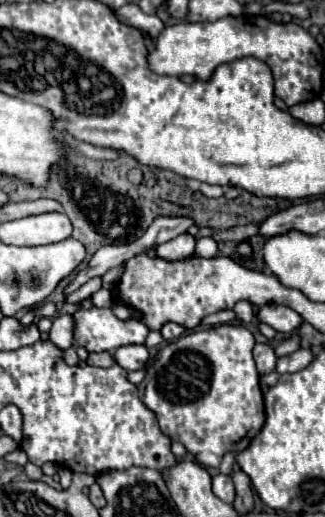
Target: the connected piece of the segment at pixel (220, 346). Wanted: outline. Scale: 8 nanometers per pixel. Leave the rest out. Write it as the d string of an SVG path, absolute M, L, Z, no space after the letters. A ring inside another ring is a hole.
M219 325L203 331L191 331L167 343L167 347L163 347L157 353L153 361L153 379L147 377L139 385L143 403L157 415L161 431L171 439L181 441L203 467L217 469L221 457L227 451L237 453L243 449L243 445L247 447L265 423L263 391L259 385L259 373L255 371L255 361L251 353L253 345L255 339L251 331L239 325Z

